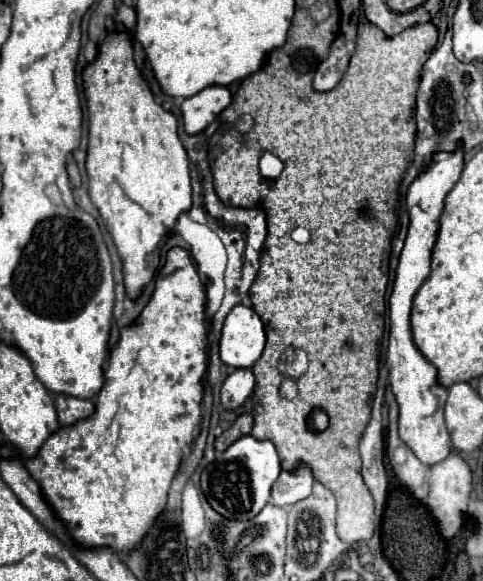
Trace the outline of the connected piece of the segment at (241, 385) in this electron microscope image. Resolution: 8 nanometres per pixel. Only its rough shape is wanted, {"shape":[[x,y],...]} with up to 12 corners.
{"shape":[[233,370],[221,386],[221,404],[239,408],[253,392],[251,370]]}

